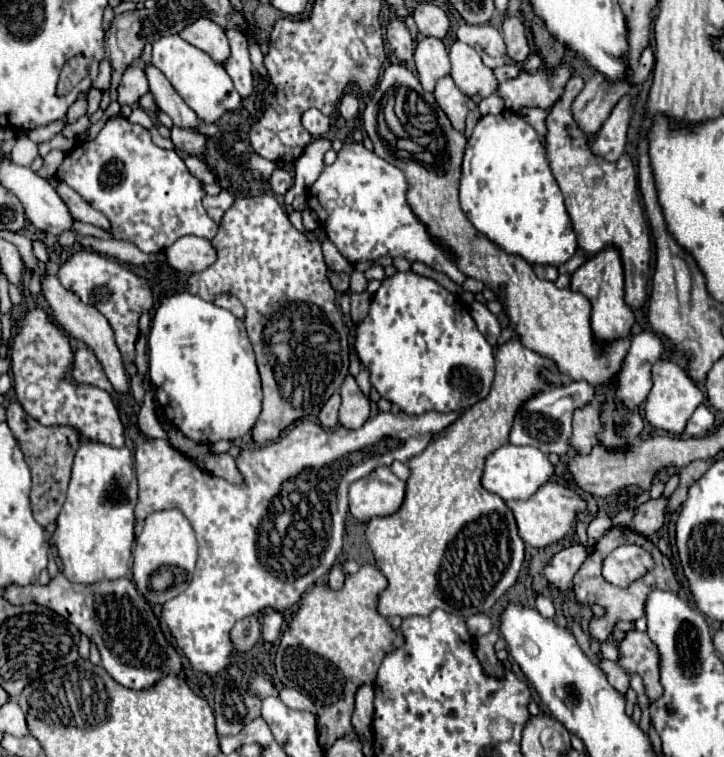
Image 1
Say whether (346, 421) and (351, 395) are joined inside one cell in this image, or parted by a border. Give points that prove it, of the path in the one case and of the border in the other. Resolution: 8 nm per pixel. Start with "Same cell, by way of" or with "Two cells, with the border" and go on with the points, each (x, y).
Same cell, by way of (347, 408)

